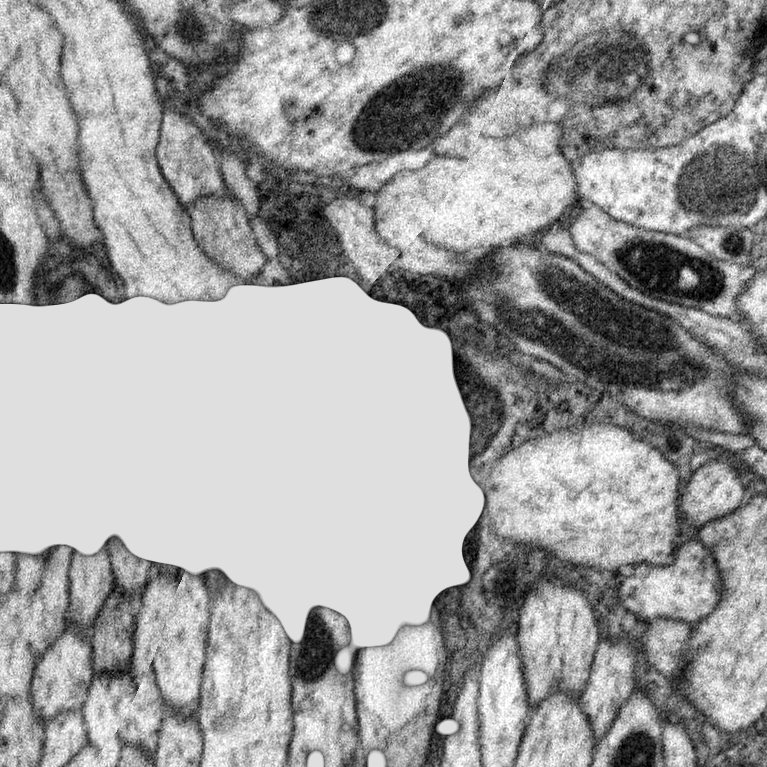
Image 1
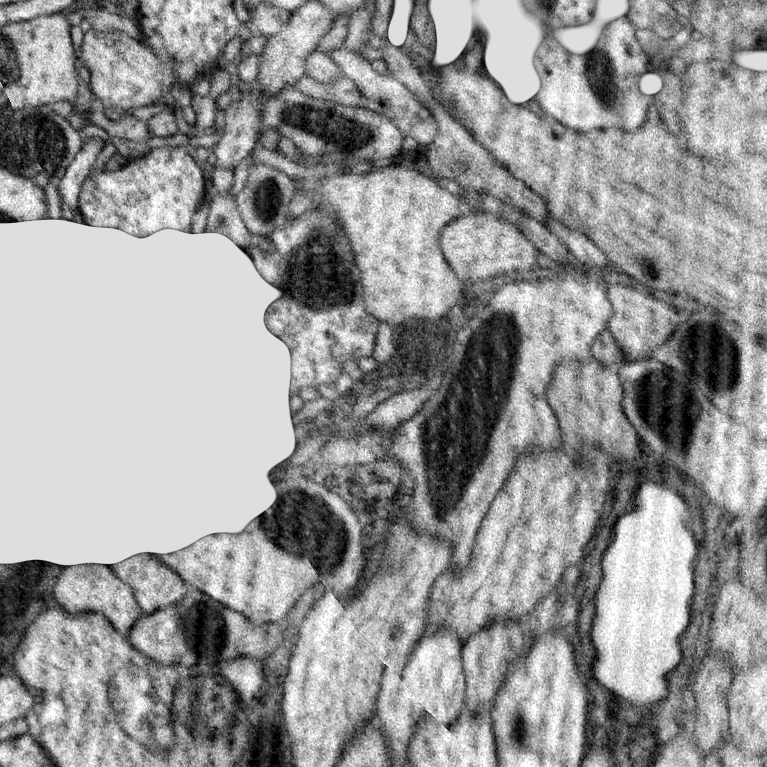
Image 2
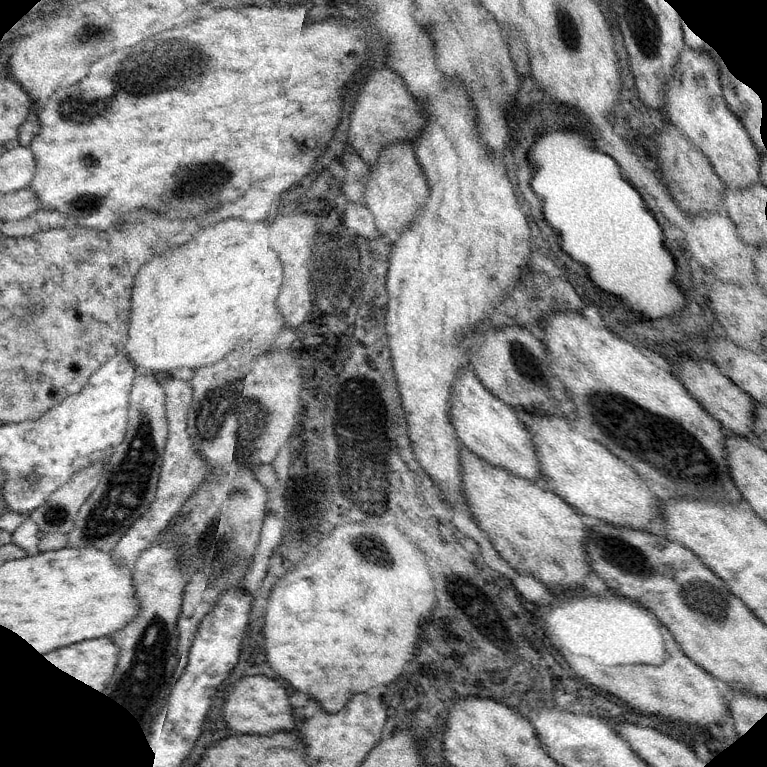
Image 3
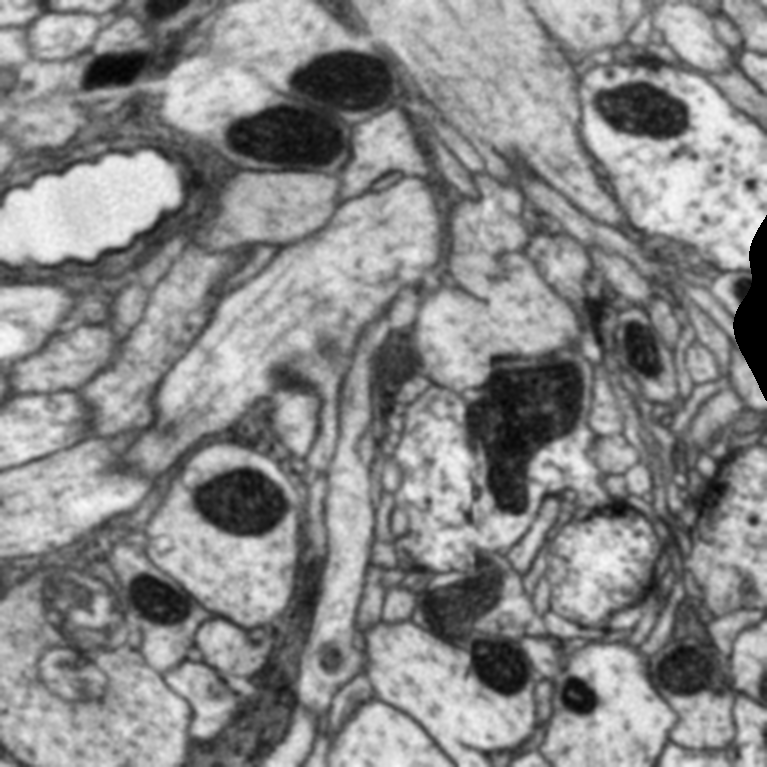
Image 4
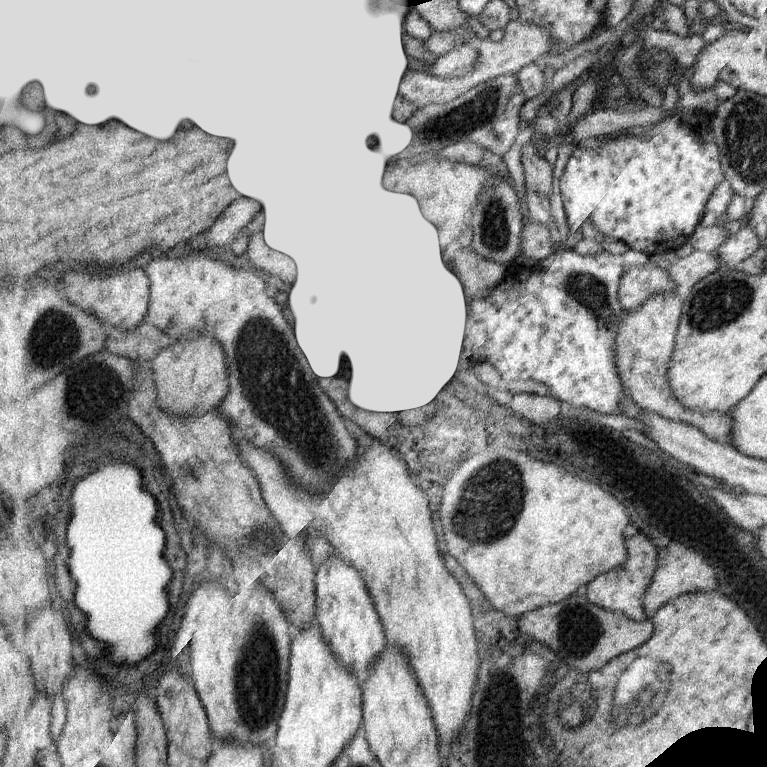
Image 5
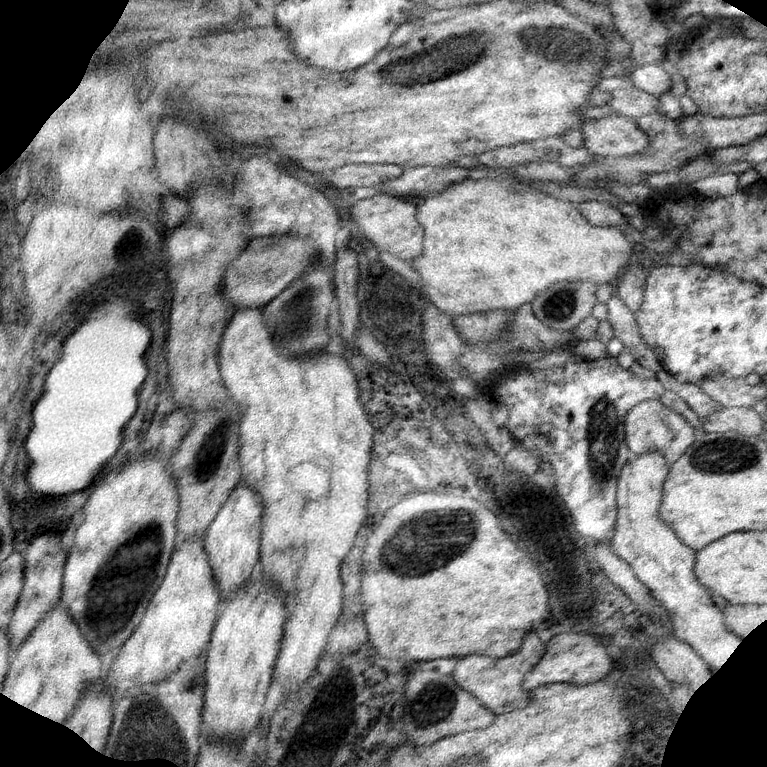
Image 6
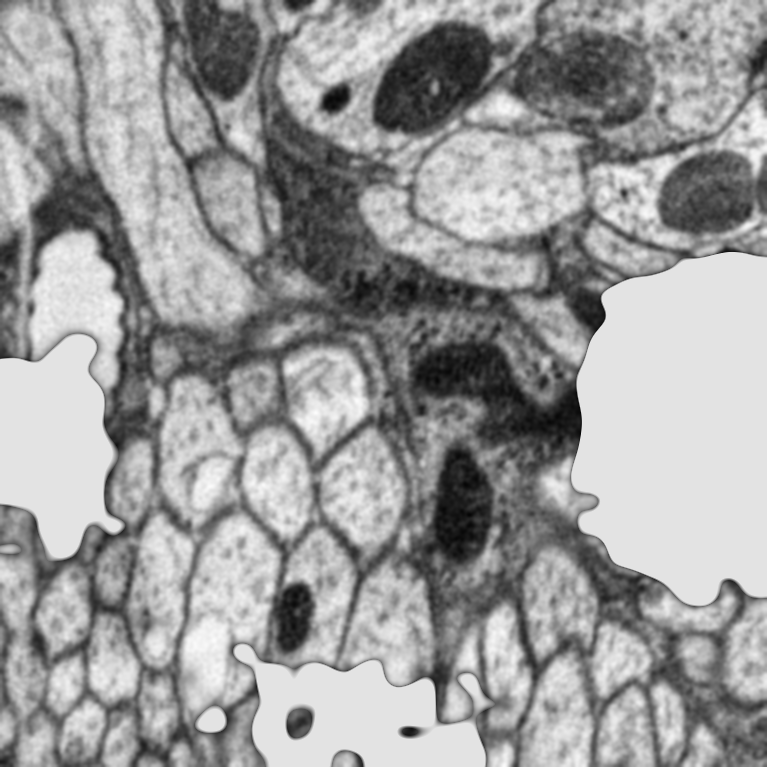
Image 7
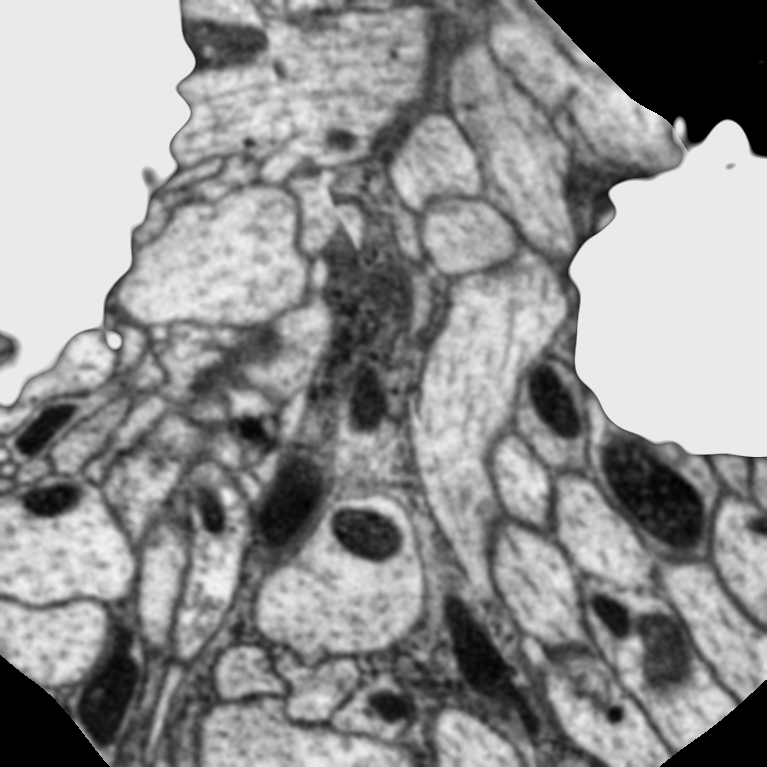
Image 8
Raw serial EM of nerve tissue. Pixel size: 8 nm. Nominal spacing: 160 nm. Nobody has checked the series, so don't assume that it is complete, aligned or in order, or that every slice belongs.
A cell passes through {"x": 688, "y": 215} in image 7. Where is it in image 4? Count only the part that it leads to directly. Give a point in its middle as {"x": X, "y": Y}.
{"x": 602, "y": 565}

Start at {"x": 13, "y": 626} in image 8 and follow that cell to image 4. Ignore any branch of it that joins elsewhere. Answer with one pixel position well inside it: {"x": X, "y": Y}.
{"x": 382, "y": 757}

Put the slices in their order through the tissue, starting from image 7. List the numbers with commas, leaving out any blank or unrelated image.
7, 1, 3, 8, 6, 5, 2, 4

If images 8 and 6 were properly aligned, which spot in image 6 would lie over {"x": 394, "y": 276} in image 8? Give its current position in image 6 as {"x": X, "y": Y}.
{"x": 369, "y": 269}

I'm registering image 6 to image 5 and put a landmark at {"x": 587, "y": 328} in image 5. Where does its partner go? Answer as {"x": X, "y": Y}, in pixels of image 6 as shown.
{"x": 595, "y": 431}

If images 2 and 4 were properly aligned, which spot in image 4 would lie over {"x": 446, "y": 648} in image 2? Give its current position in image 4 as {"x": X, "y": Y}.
{"x": 128, "y": 390}

